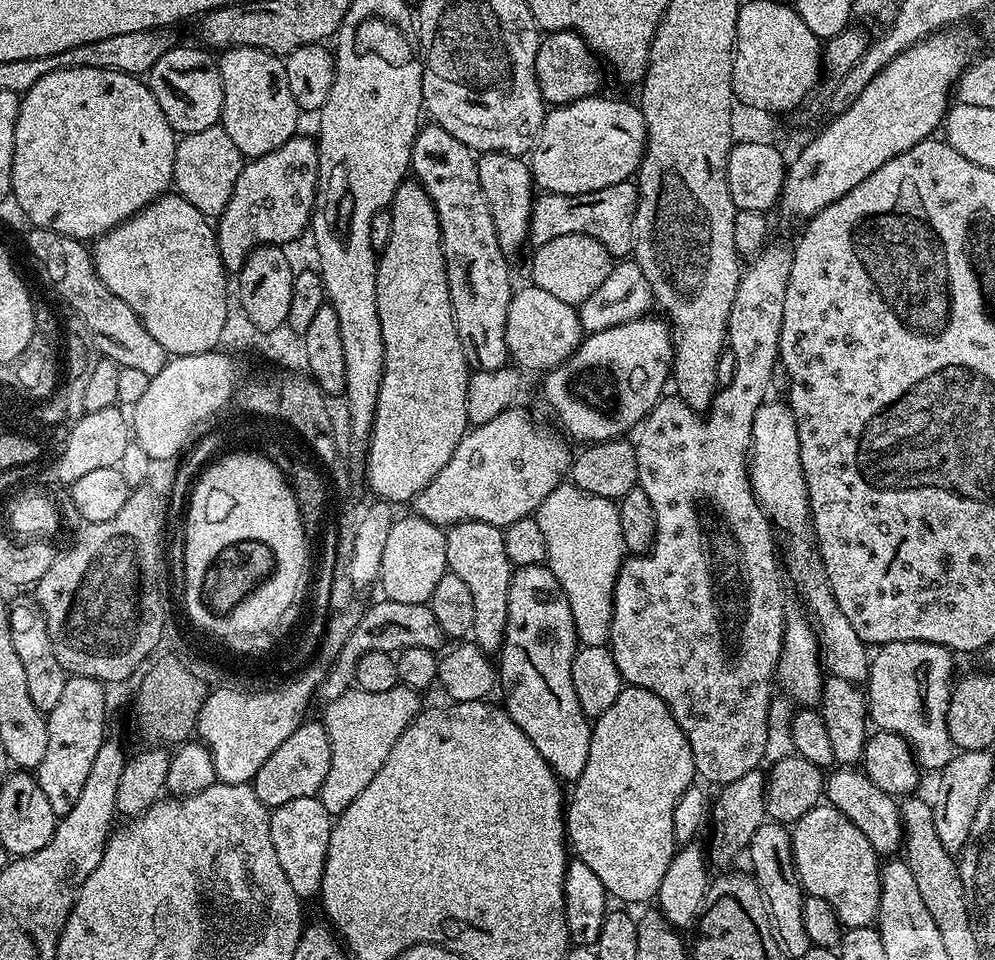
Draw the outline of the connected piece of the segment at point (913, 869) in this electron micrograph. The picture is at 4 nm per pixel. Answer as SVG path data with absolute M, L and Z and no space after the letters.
M912 794L899 801L900 825L904 827L903 859L908 861L910 874L914 874L918 894L922 894L922 903L926 905L926 910L930 910L930 918L934 918L934 926L946 928L950 926L950 922L970 922L966 906L966 890L962 886L957 857L948 852L938 838L932 804L927 799L919 800L918 797L919 795Z

